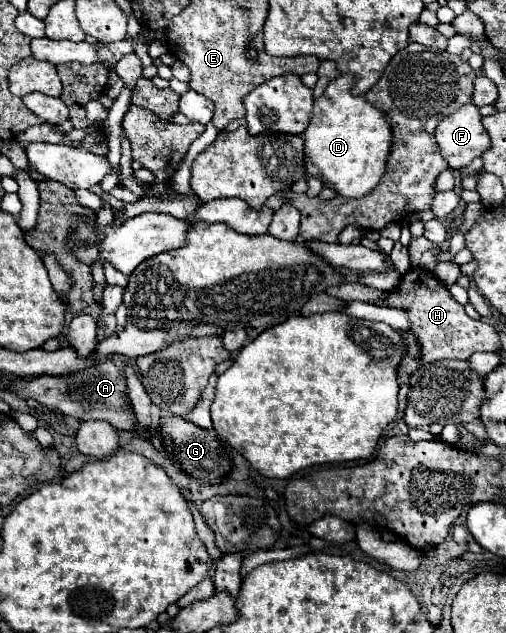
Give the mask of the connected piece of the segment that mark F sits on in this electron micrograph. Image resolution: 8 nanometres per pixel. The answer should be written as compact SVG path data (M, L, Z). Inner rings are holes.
M468 103L462 105L456 113L444 117L436 127L436 143L450 169L462 169L470 165L472 159L480 157L490 147L490 137L482 127L482 117L478 113L478 107L474 103Z

